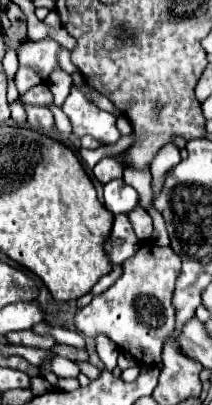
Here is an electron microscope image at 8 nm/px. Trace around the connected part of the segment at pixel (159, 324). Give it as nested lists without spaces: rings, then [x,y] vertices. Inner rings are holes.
[[[153,240],[145,242],[135,256],[125,260],[121,278],[105,292],[97,294],[91,304],[81,308],[75,316],[75,326],[85,336],[105,334],[121,350],[129,352],[143,364],[161,362],[163,342],[175,328],[173,312],[173,290],[181,272],[179,256],[169,248],[155,246]]]

